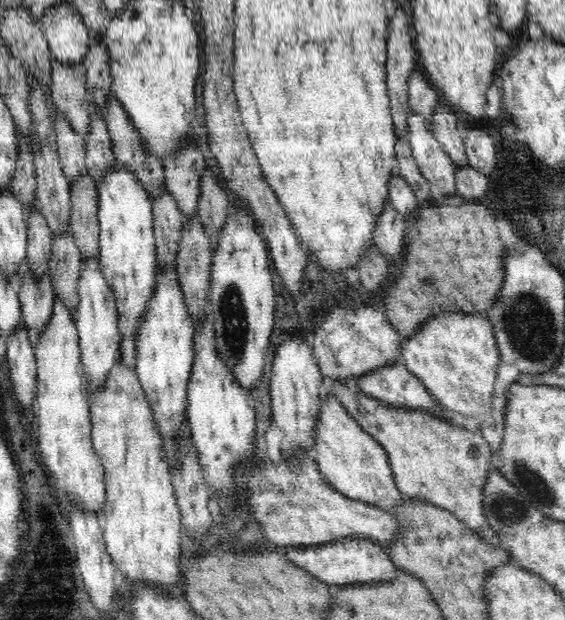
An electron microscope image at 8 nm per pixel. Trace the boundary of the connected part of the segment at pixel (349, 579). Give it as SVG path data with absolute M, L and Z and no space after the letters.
M342 537L305 547L288 545L286 550L290 561L329 586L383 584L384 581L393 579L399 571L389 554L380 547L380 543L366 537Z

